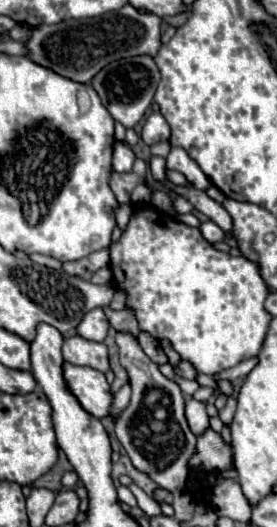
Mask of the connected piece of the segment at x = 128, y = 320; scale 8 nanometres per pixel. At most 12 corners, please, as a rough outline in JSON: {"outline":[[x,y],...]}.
{"outline":[[106,310],[114,330],[130,330],[138,338],[140,328],[132,310]]}

